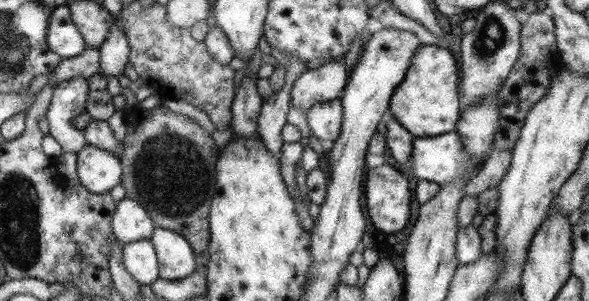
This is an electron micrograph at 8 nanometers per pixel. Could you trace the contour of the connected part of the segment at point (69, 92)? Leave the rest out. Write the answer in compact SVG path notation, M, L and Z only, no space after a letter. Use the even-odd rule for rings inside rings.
M64 81L64 87L60 83L52 90L52 99L46 110L48 122L48 135L58 143L63 153L77 153L82 146L86 146L83 130L78 130L72 120L80 113L84 113L84 103L80 103L80 109L76 109L76 87L72 87L72 81Z

